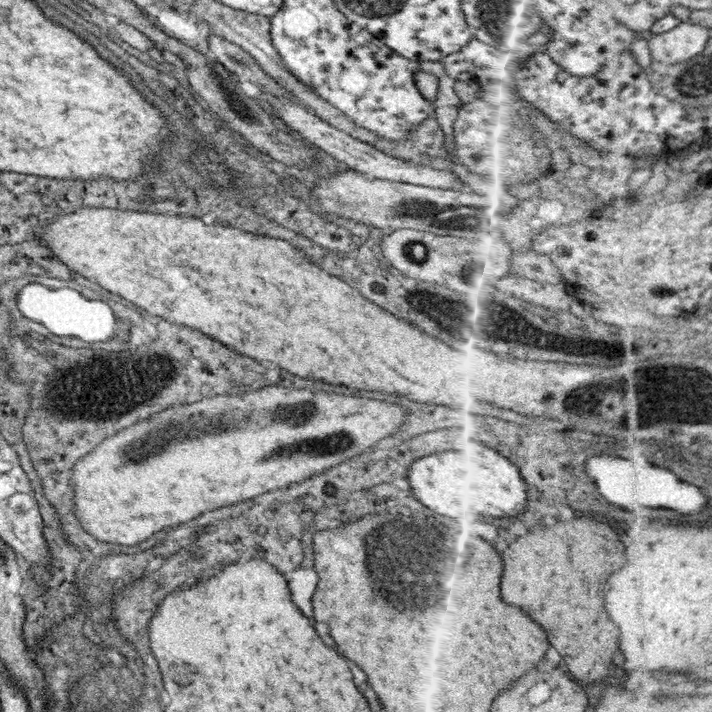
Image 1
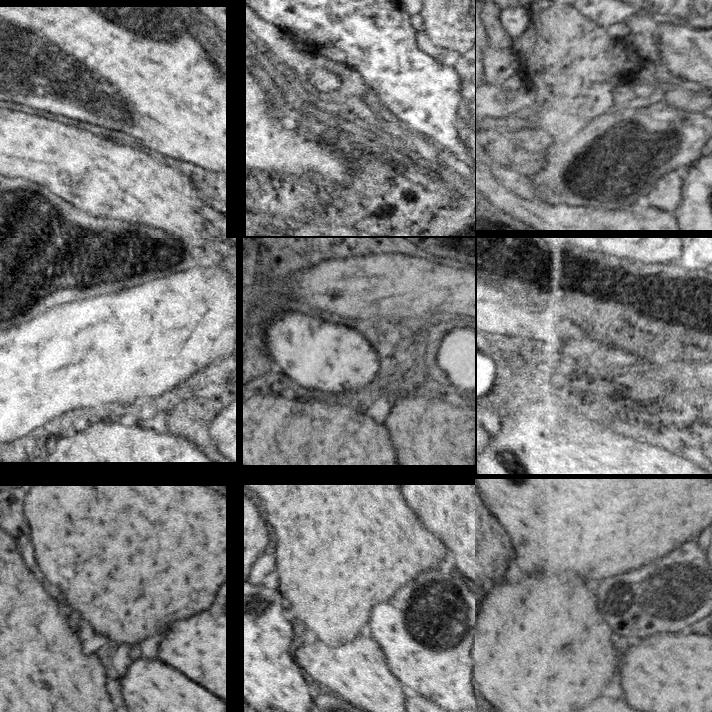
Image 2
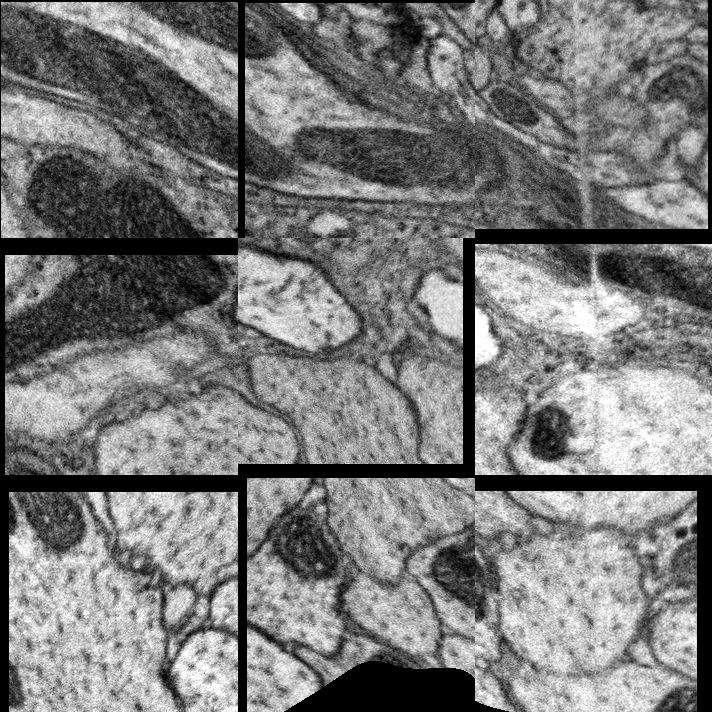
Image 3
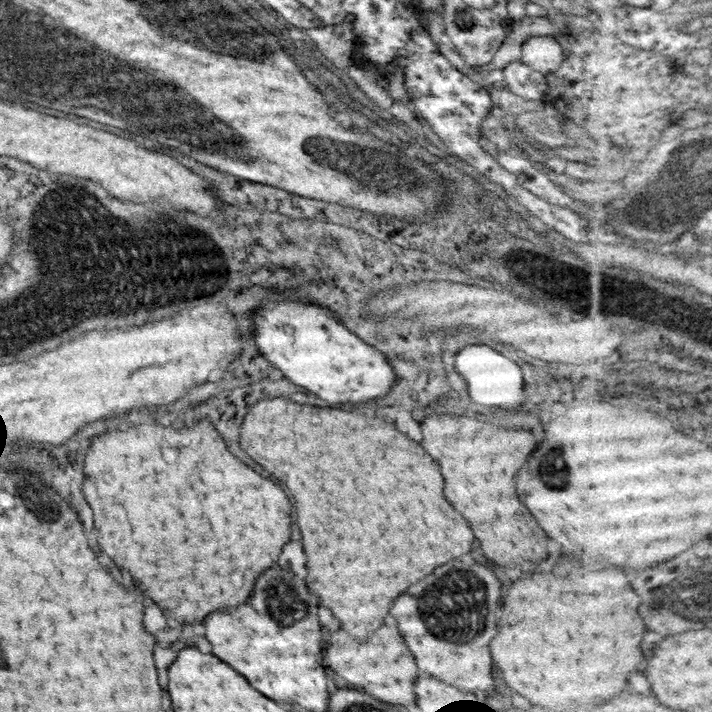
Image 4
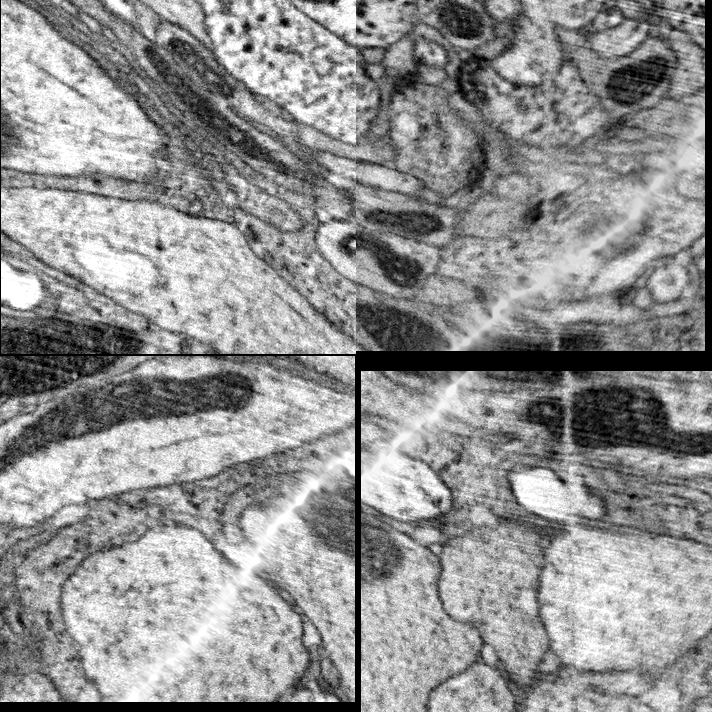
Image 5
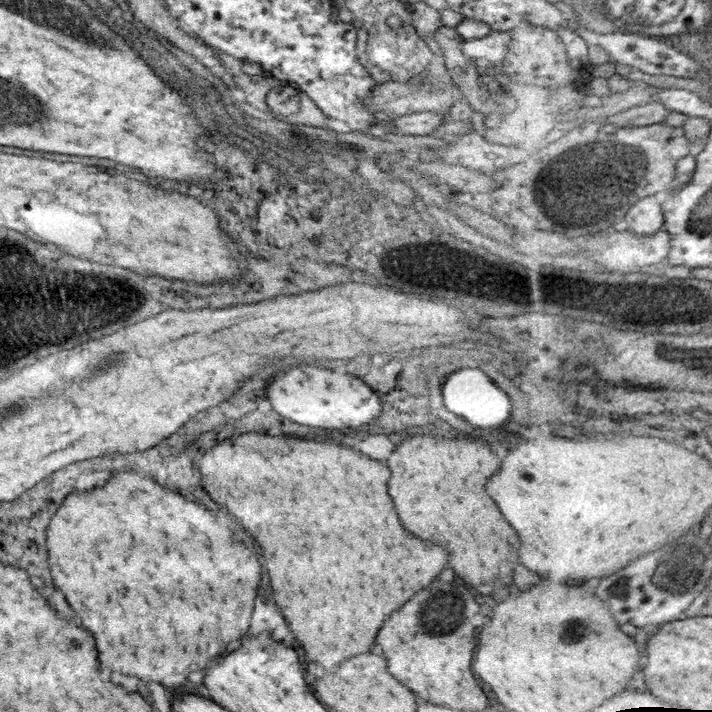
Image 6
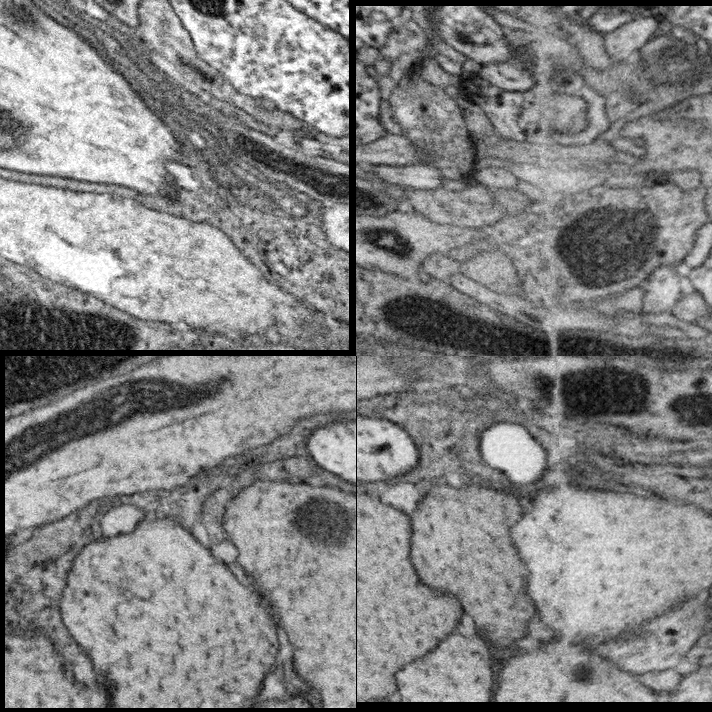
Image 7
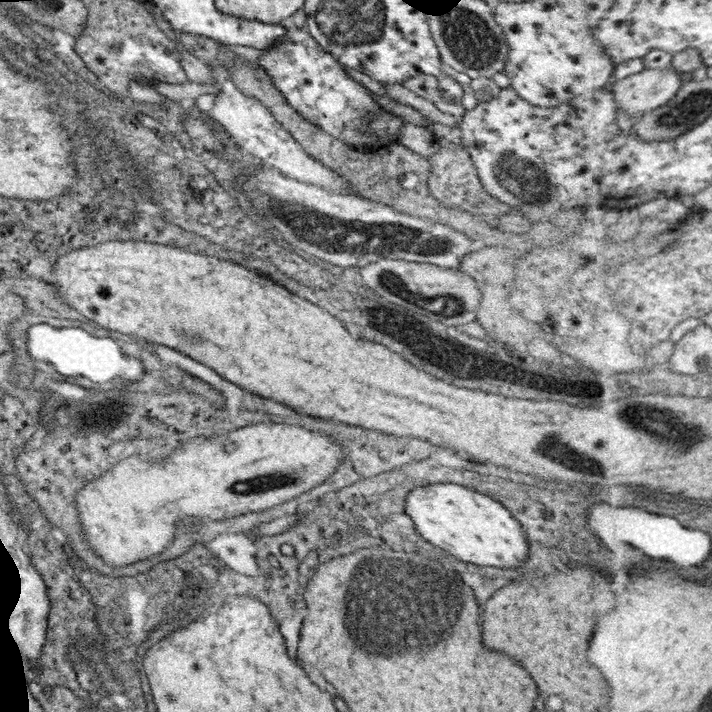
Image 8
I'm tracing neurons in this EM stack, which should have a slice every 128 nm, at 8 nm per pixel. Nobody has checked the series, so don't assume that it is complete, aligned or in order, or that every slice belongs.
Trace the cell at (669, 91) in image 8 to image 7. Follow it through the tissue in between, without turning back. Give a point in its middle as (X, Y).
(622, 45)

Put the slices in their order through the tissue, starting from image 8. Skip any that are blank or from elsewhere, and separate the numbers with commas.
8, 1, 5, 7, 6, 2, 4, 3

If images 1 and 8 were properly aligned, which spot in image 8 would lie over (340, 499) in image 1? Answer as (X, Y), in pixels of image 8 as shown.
(321, 527)

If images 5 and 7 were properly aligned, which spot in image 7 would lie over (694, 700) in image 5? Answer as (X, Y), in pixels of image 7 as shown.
(690, 680)

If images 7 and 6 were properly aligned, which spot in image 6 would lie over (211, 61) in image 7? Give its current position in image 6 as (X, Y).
(194, 24)

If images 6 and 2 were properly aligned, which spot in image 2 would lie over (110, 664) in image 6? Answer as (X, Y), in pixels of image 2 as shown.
(77, 641)

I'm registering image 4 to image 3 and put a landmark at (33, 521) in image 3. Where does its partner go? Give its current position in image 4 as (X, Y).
(15, 493)

